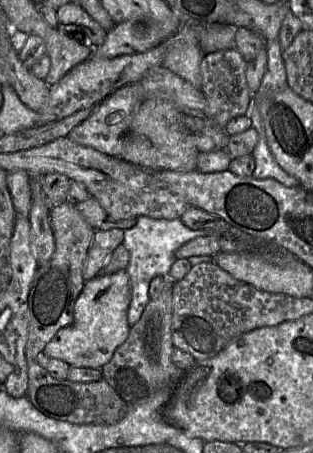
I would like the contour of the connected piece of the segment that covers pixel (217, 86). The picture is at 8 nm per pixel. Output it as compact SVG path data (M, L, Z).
M237 48L220 50L217 52L205 54L200 64L200 72L202 76L202 85L200 90L208 101L207 118L214 120L224 131L225 138L223 150L226 150L228 139L230 137L225 132L227 123L235 117L247 115L251 104L253 93L250 91L247 84L246 69L247 62L242 54L237 50Z

